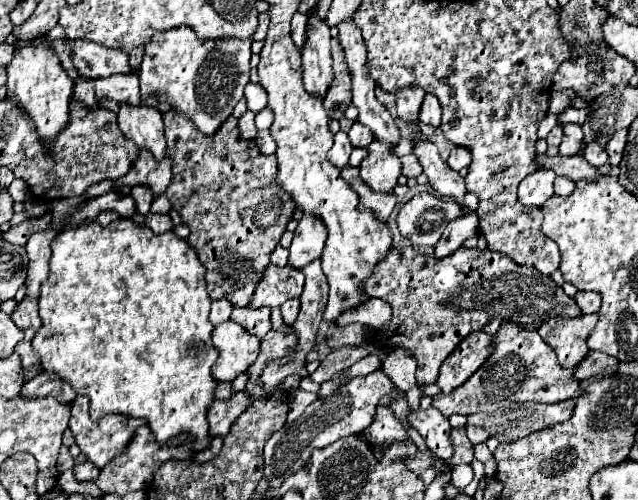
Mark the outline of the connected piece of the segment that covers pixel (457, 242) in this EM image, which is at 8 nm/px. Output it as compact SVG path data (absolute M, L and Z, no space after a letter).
M465 212L461 218L455 218L453 222L449 222L443 236L439 238L435 246L435 256L445 258L453 254L457 248L463 246L467 238L477 234L477 228L479 228L479 218L475 212Z

